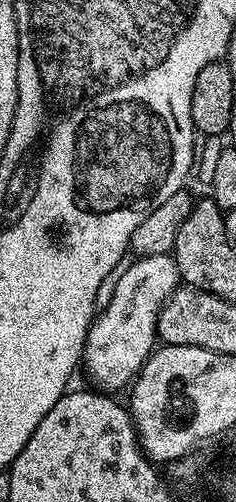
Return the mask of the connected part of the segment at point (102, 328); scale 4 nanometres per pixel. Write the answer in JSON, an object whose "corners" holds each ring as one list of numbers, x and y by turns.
{"corners":[[174,254,144,255,134,261,119,271,113,297,96,314,83,346,82,370,87,370,88,377,96,383,94,386,103,393,119,393,115,391,123,386,124,390,139,374,151,352,156,350,161,309,181,283]]}

